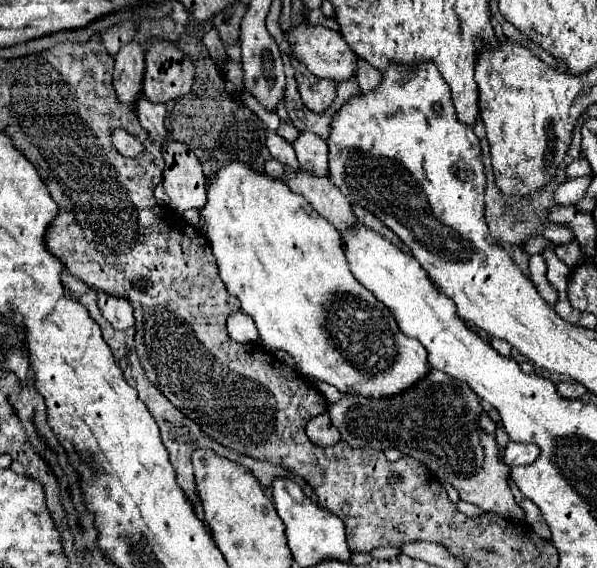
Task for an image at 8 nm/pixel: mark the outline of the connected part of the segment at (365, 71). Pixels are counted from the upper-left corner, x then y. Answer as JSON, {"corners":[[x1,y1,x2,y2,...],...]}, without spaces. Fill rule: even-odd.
{"corners":[[359,59,357,83,359,83,359,87,361,87,361,93,369,93,369,91,373,91,373,89,381,83,381,79,383,79,383,75,381,75,375,67,371,67,369,63,365,63,363,59]]}

